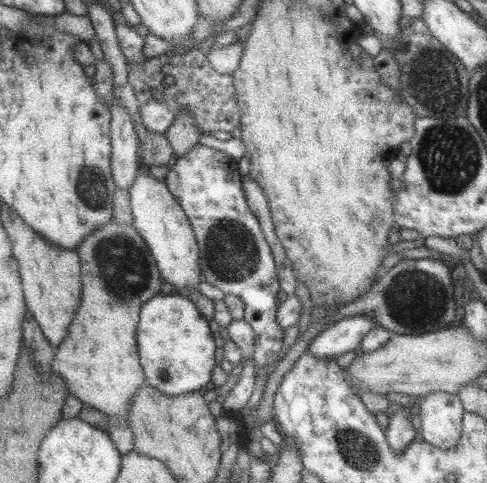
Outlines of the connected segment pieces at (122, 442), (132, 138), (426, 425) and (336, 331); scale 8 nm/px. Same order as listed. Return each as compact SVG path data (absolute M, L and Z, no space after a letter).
M110 219L104 226L86 234L75 252L80 262L81 303L79 303L73 321L67 327L67 335L62 338L63 341L54 350L51 371L65 381L69 395L79 399L81 404L92 406L106 415L105 432L111 437L115 449L123 456L133 450L134 436L127 425L129 399L145 381L139 360L137 360L135 334L139 311L144 302L160 293L161 284L164 282L160 278L160 273L146 243L132 224L122 226Z
M113 95L113 103L110 106L111 120L109 124L109 139L111 139L111 179L115 188L129 190L133 179L139 169L139 139L133 129L131 115L127 109L119 103L119 99Z
M434 392L417 403L421 440L441 450L451 449L461 438L464 410L458 395Z
M351 315L331 322L311 340L305 354L314 358L336 359L338 355L354 351L368 330L376 326L373 318L365 315Z

